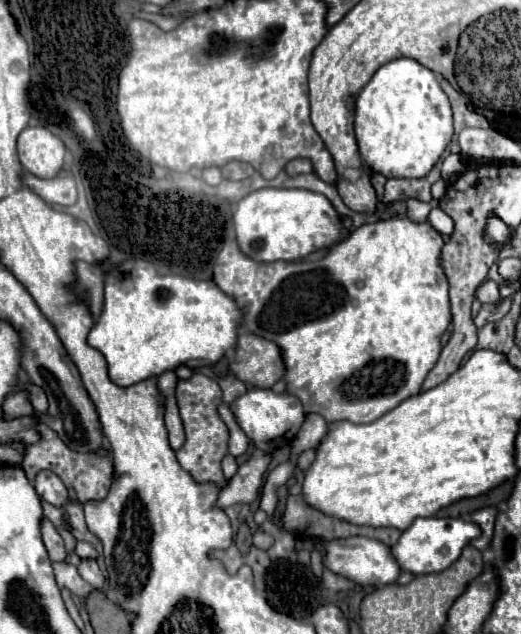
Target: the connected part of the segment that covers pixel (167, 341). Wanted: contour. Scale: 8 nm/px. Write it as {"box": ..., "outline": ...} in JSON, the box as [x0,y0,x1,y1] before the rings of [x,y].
{"box":[87,259,241,387],"outline":[[[127,259],[105,277],[103,311],[87,343],[105,357],[109,379],[129,387],[181,365],[195,369],[199,363],[219,361],[227,349],[235,347],[239,323],[241,309],[213,281],[161,275],[145,259]]]}

